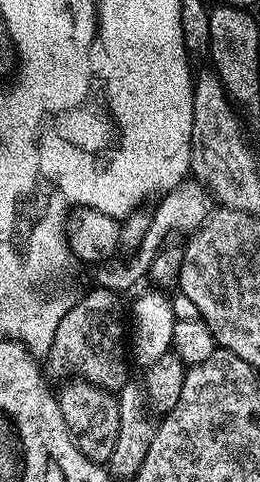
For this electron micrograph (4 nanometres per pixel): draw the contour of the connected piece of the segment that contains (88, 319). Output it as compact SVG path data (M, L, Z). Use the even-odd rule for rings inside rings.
M104 285L83 294L55 329L54 343L49 347L48 362L61 363L71 376L80 377L88 383L110 393L120 392L130 382L130 360L127 358L127 307L121 304L122 296Z

